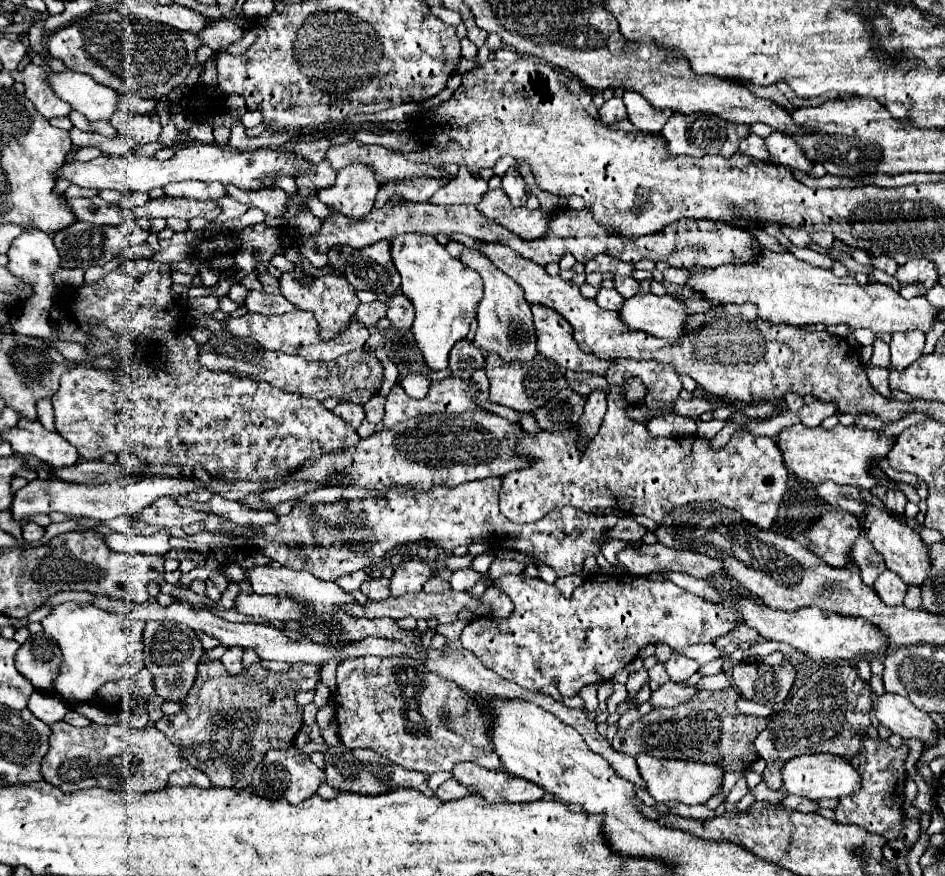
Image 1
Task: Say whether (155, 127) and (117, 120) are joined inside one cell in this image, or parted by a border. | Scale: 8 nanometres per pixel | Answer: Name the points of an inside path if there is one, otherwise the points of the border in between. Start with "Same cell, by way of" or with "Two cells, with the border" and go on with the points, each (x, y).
Same cell, by way of (136, 125)

